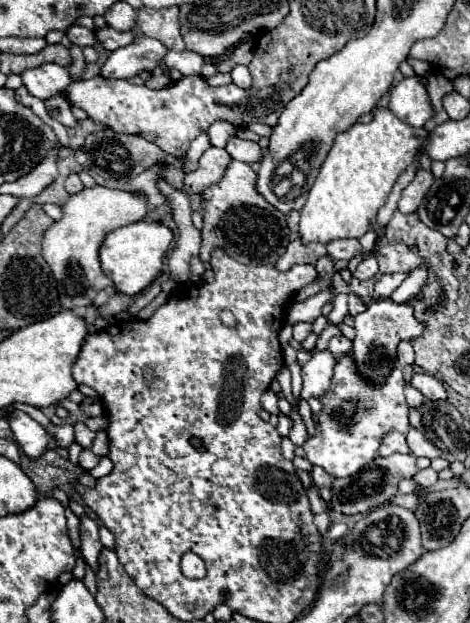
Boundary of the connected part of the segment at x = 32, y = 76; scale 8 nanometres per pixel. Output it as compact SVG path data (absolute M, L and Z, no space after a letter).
M41 64L37 68L29 68L21 74L21 78L29 94L39 100L47 100L59 94L71 82L67 68L57 64Z

